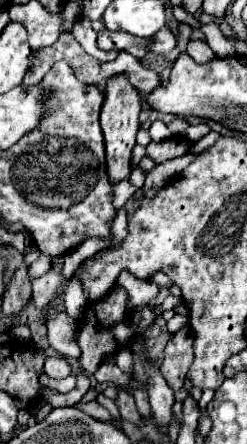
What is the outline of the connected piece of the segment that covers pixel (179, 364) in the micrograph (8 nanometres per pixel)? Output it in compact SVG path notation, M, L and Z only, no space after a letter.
M182 327L172 335L164 350L160 371L174 391L184 387L185 376L194 358L193 337L190 327Z

